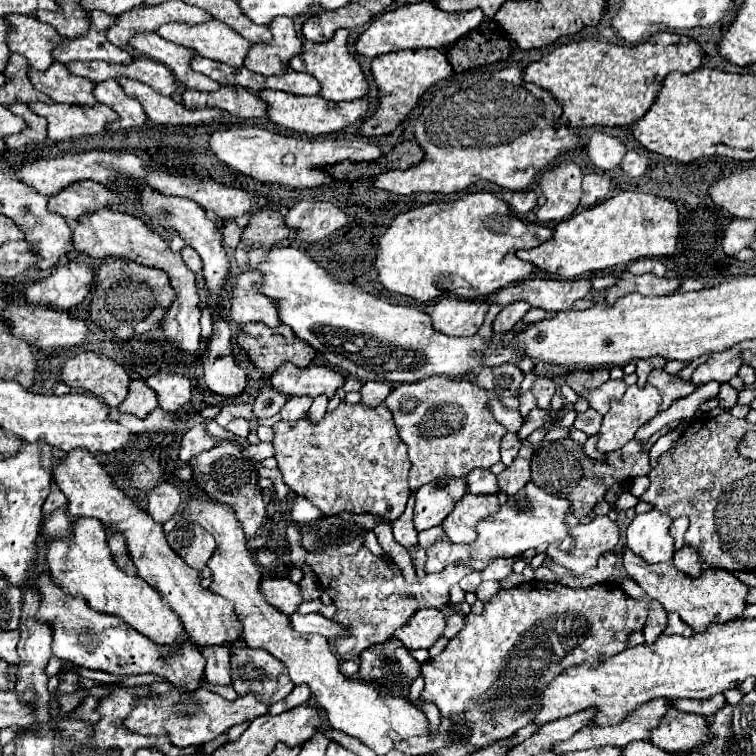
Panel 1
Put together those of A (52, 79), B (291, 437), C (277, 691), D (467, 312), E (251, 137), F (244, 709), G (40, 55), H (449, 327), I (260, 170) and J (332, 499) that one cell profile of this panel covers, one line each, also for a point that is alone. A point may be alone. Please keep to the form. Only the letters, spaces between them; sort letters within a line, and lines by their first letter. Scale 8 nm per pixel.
A
B J
C
D H
E I
F
G

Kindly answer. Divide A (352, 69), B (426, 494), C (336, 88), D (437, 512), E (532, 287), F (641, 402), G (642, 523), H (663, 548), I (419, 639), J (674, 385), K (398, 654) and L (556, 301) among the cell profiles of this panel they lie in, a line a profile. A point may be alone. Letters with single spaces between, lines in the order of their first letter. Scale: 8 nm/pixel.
A C
B D
E L
F
G H
I
J
K

